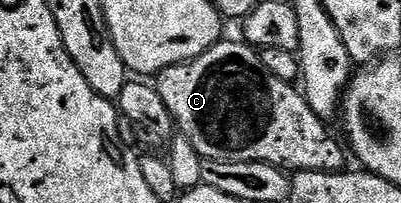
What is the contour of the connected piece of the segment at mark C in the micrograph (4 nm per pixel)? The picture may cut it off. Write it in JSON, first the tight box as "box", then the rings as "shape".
{"box":[154,38,348,174],"shape":[[[228,38],[220,39],[219,43],[214,44],[212,48],[209,50],[205,50],[205,54],[201,54],[197,58],[193,58],[192,60],[184,60],[181,64],[174,64],[173,66],[169,66],[165,70],[161,70],[157,74],[157,79],[154,81],[155,89],[161,94],[161,98],[165,102],[165,106],[169,110],[169,114],[175,120],[175,127],[178,131],[183,135],[185,139],[189,142],[193,142],[193,148],[197,150],[197,154],[202,157],[203,160],[228,160],[229,162],[261,162],[262,164],[272,164],[275,168],[281,168],[286,170],[288,173],[294,174],[296,172],[341,172],[344,171],[348,167],[347,164],[347,156],[348,153],[345,151],[344,145],[341,143],[339,145],[339,140],[334,136],[333,133],[330,132],[328,121],[322,120],[317,114],[313,114],[313,110],[309,106],[309,102],[303,96],[302,91],[295,84],[286,84],[285,82],[281,82],[281,78],[277,78],[277,74],[269,74],[269,70],[265,66],[265,62],[261,62],[261,58],[259,57],[259,52],[256,49],[252,48],[250,44],[246,42],[240,42],[238,39],[235,40],[227,40]]]}

